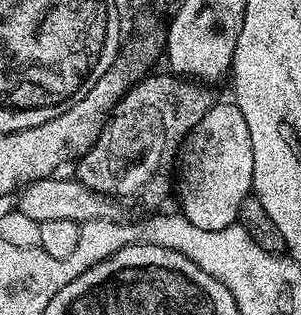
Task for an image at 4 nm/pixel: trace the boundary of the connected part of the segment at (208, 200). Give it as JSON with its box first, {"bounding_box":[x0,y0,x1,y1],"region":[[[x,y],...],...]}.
{"bounding_box":[176,104,255,232],"region":[[[215,104],[204,112],[204,120],[192,128],[186,141],[180,147],[180,169],[184,176],[176,181],[176,198],[183,214],[196,228],[204,228],[204,232],[220,232],[220,228],[228,228],[238,222],[238,213],[246,198],[251,197],[255,187],[252,180],[252,132],[248,132],[248,124],[244,121],[244,112],[233,104]]]}

